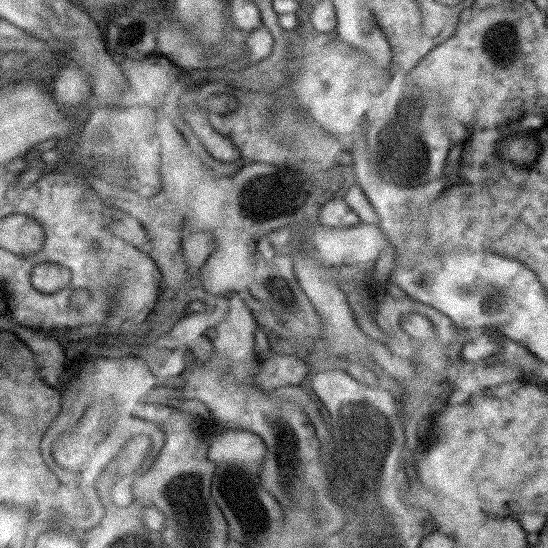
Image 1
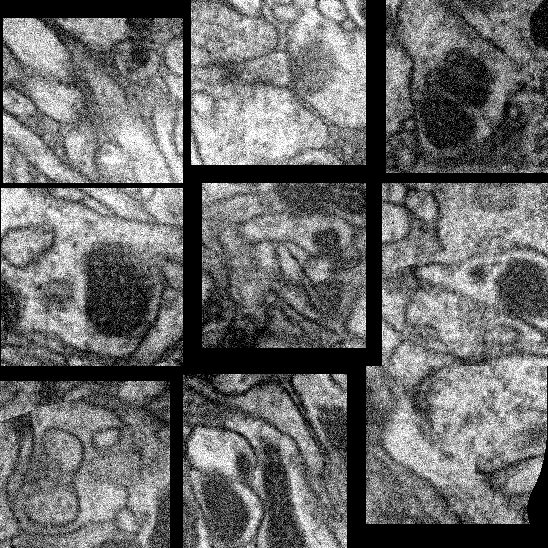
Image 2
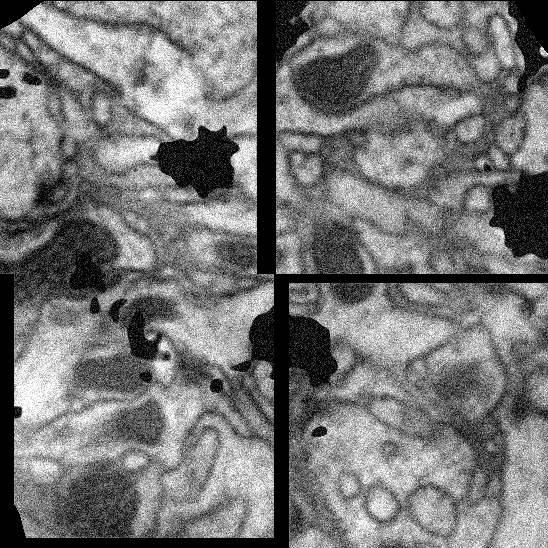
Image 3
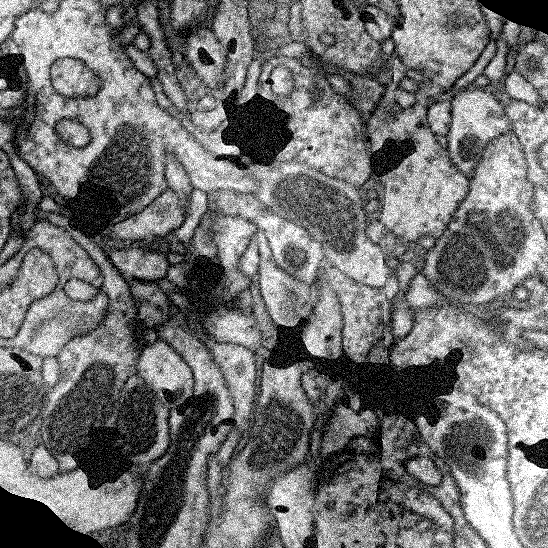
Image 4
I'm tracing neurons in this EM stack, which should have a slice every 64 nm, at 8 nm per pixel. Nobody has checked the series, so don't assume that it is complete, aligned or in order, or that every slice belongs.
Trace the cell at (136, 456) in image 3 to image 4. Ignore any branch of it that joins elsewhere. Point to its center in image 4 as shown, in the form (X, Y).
(49, 369)

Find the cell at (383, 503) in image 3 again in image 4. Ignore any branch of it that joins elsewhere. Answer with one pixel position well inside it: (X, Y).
(76, 135)

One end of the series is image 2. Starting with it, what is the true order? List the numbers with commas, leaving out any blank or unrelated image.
2, 4, 1, 3

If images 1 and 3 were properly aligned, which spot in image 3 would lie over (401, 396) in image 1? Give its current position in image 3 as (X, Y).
(98, 198)

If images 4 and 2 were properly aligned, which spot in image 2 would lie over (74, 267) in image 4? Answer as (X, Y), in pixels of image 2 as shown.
(88, 423)

